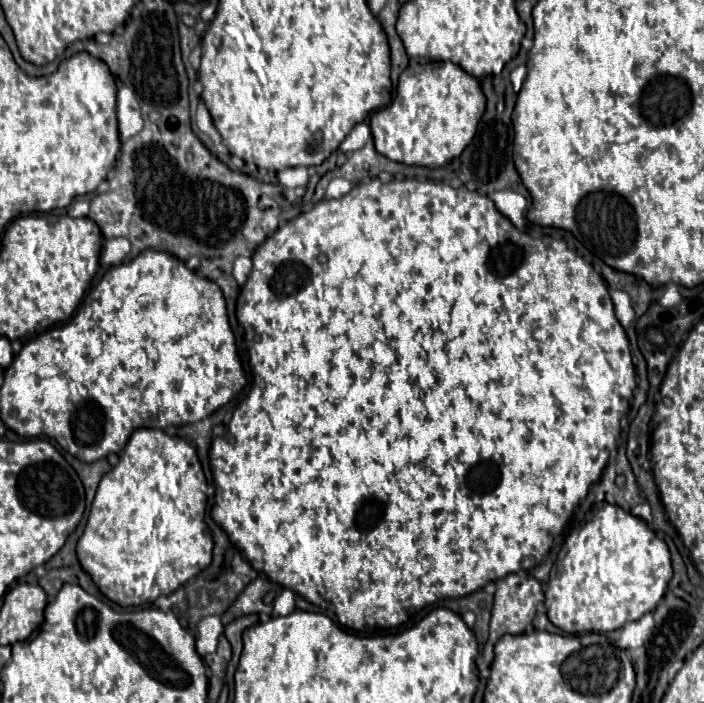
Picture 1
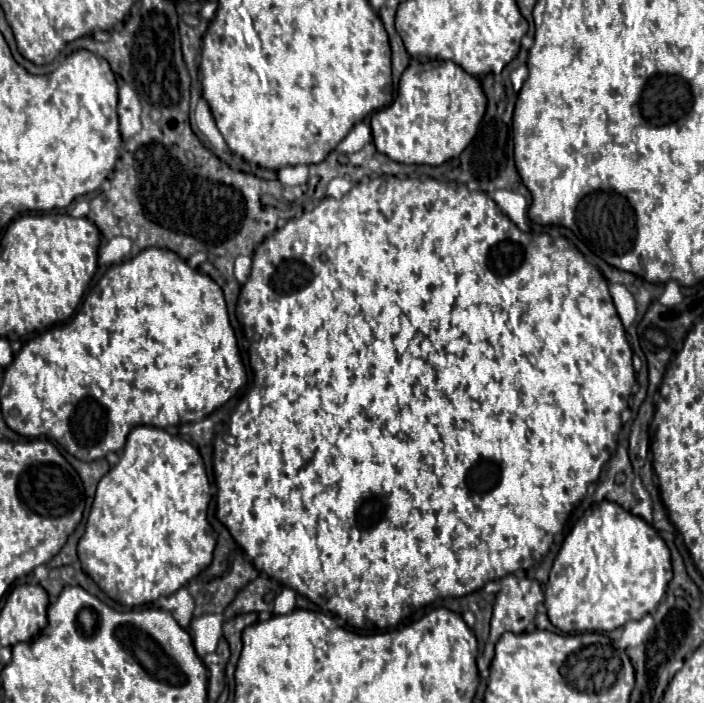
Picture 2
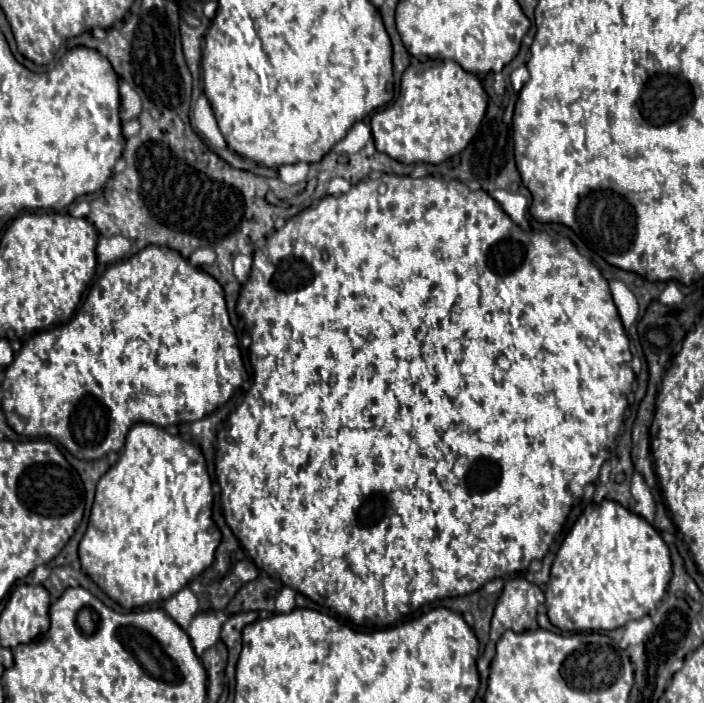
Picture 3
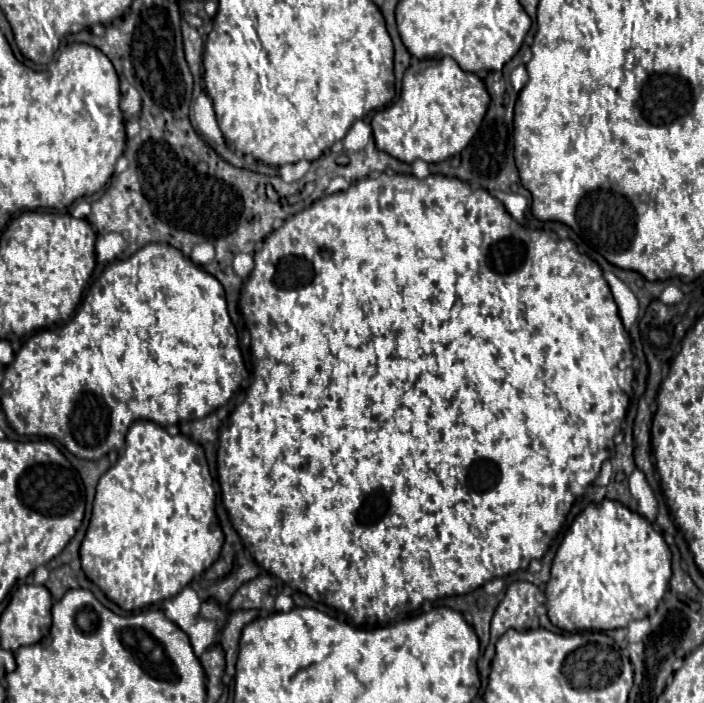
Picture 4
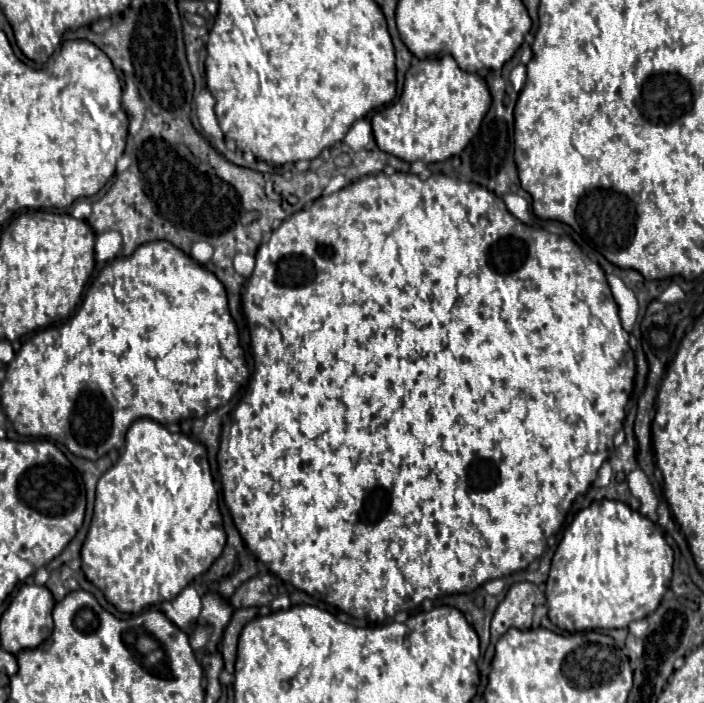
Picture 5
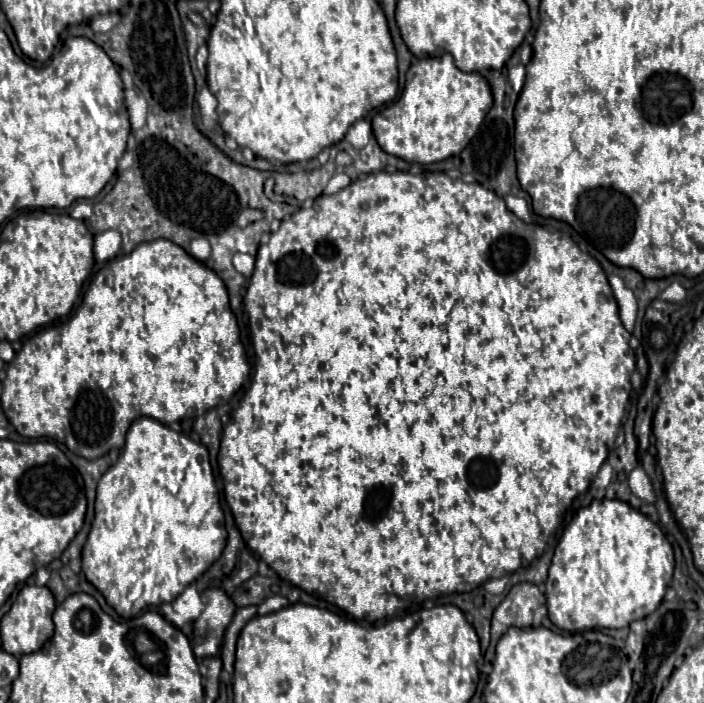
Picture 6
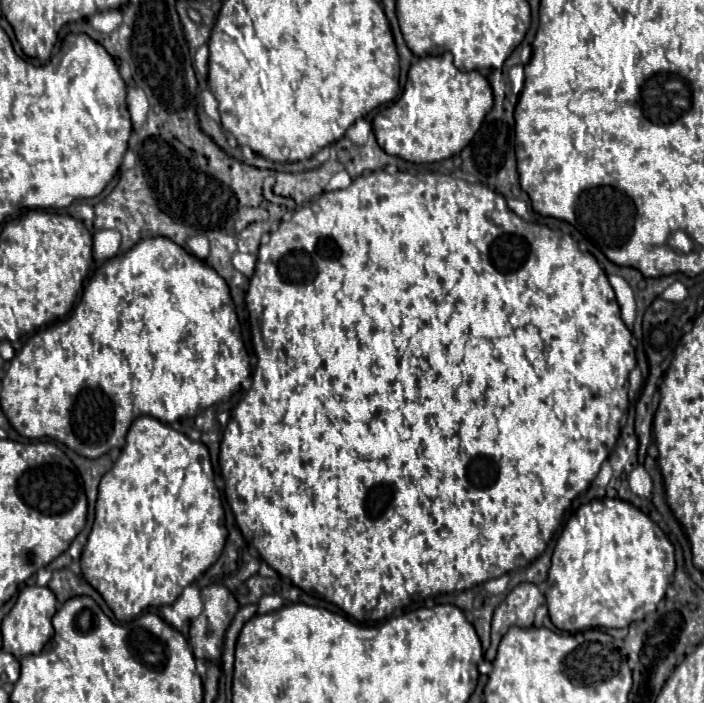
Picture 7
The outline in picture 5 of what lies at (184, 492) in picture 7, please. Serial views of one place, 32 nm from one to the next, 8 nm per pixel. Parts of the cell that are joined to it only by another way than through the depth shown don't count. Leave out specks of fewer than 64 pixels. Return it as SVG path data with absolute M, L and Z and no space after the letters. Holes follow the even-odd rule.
M150 418L136 420L126 433L124 451L120 455L120 458L118 458L118 462L108 472L104 472L102 478L98 480L96 504L94 504L94 518L92 518L88 536L86 536L84 546L82 546L82 572L86 574L86 578L96 588L100 588L104 592L106 600L110 604L114 604L120 612L138 614L138 612L142 612L148 606L162 604L162 602L168 602L168 600L176 598L198 574L206 572L212 566L212 562L222 554L224 544L226 544L226 532L222 528L222 514L220 514L220 508L218 508L218 492L214 488L214 480L212 480L212 472L210 472L206 448L200 442L196 442L196 440L184 436L184 434L174 434L174 432L166 430L156 420L150 420Z

